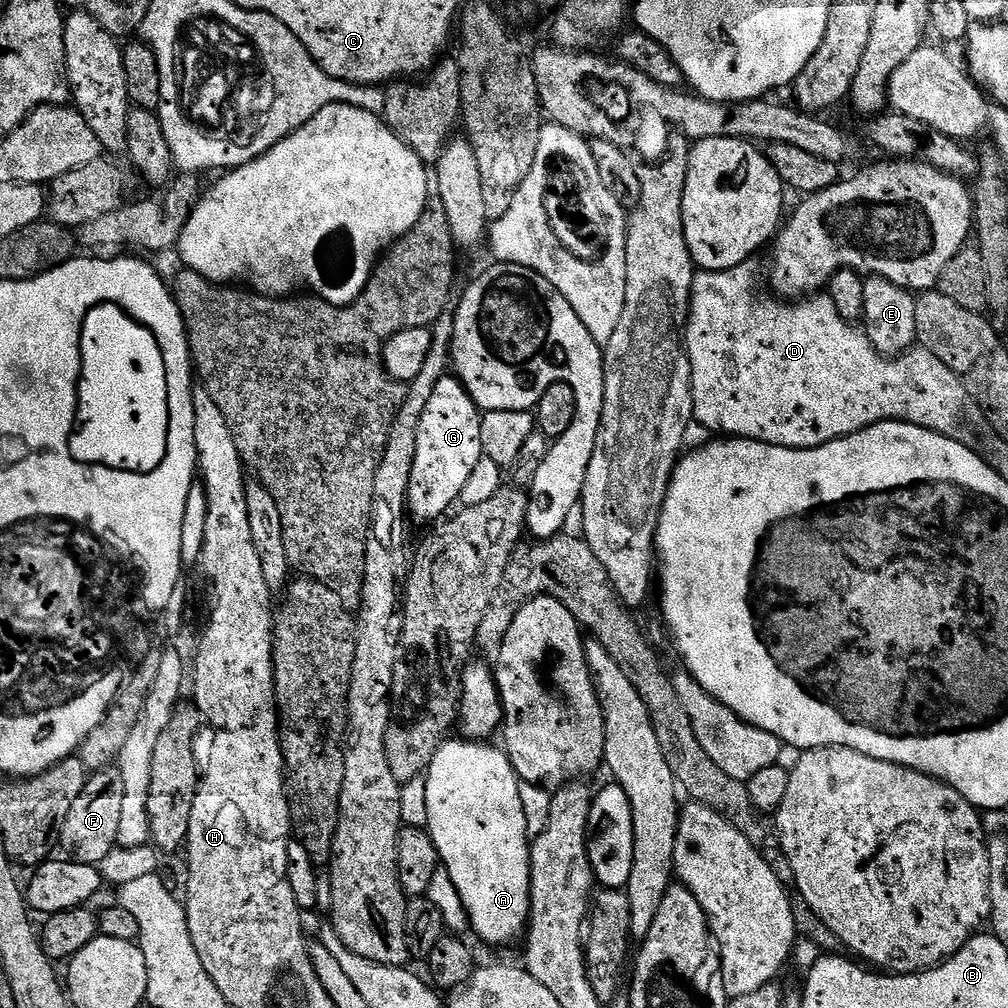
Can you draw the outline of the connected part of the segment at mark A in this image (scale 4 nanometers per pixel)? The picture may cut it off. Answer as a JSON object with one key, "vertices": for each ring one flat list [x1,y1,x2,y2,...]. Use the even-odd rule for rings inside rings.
{"vertices":[[449,738,440,745,440,749,434,754,428,771,423,777,424,784,424,812,428,815,426,830,432,835,434,846,440,855,441,865,450,874,450,882,454,882,454,890,462,898,462,906,468,911,468,923,471,931,477,932,488,944,512,944,516,939,519,941,525,935,530,915,530,886,532,885,532,845,528,834,526,822,526,810,522,806,522,794,520,793,521,779,512,769,512,763,508,760,507,752,499,747,491,748,488,742,477,742,463,738]]}

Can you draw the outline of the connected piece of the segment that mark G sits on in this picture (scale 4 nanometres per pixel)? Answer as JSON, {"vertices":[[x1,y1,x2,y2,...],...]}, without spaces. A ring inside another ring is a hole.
{"vertices":[[455,375,445,376,438,386,434,386,434,394,430,394,426,410,422,410,418,454,414,454,414,474,410,474,408,506,415,519,417,516,420,520,439,521,445,515,443,512,459,501,466,482,470,482,470,474,474,474,474,466,478,466,484,456,481,415,481,409]]}

